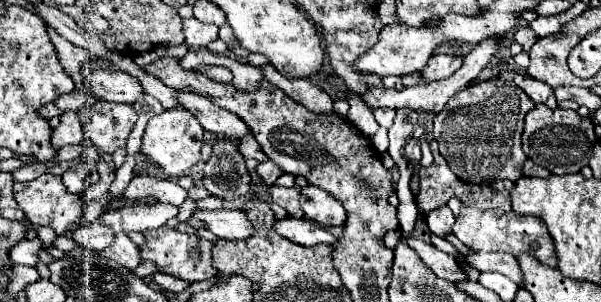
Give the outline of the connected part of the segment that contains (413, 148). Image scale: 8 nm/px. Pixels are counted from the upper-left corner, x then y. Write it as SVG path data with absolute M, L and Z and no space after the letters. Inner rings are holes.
M413 138L405 144L405 158L409 162L419 162L421 160L421 148L419 148L419 142L415 142Z

